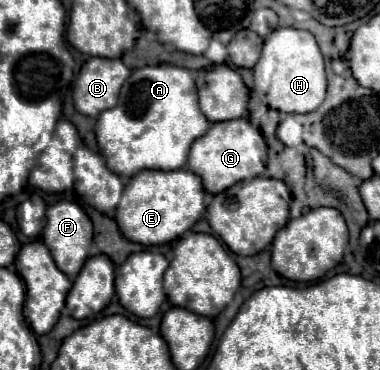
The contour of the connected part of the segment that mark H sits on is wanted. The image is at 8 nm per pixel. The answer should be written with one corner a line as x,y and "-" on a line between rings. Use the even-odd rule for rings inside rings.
276,28
276,32
264,40
260,62
254,66
254,88
274,110
298,114
314,112
326,96
324,58
316,38
308,30

